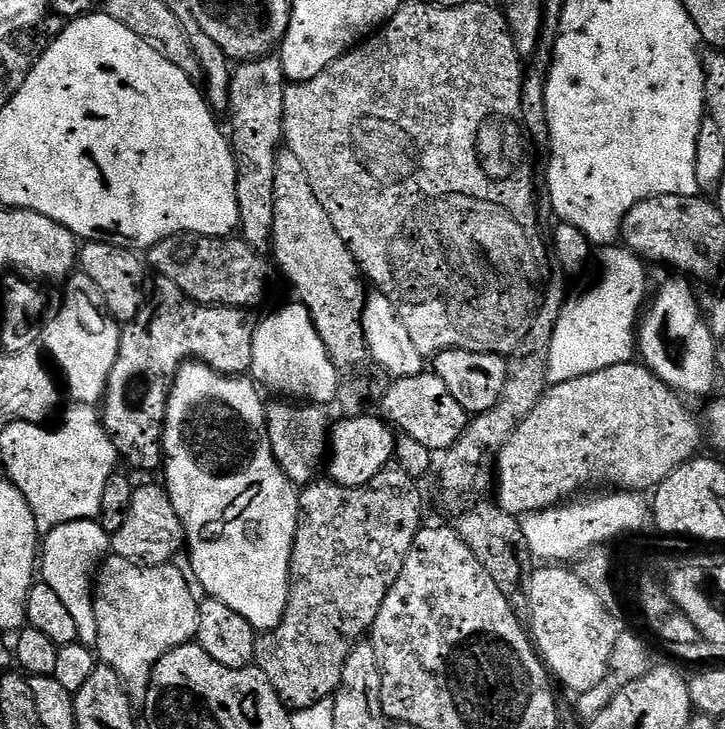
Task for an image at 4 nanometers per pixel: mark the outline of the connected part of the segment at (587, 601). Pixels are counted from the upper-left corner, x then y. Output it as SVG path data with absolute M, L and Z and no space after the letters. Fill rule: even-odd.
M540 566L531 573L526 591L527 623L544 667L573 694L594 690L606 678L614 642L618 642L621 634L621 629L616 628L617 617L607 612L592 589L568 566Z

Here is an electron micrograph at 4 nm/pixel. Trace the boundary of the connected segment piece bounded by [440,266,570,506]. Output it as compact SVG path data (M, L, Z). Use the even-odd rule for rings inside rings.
M558 266L551 267L547 274L547 286L544 287L543 304L539 308L535 324L530 333L522 340L519 346L509 357L509 369L506 386L500 402L496 403L491 411L479 413L468 423L462 438L458 440L441 457L440 486L442 500L450 506L460 502L463 498L482 494L491 489L494 482L495 461L502 446L513 436L514 430L529 416L531 410L544 396L548 389L547 372L549 368L550 349L555 326L560 320L562 310L570 299L568 293L568 276Z

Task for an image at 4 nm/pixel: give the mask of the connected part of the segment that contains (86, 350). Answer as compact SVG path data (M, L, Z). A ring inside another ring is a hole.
M72 288L64 300L64 309L43 325L42 344L48 347L47 355L52 355L57 366L64 371L68 392L76 399L77 405L96 406L103 401L120 350L121 325L97 304L82 289Z

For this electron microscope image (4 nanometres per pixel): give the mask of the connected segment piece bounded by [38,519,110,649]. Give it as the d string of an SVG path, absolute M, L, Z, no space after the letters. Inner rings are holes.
M99 519L66 522L50 530L42 540L39 575L43 583L48 584L54 594L58 594L58 599L74 617L74 624L78 626L77 641L90 649L95 649L98 642L98 618L94 614L94 581L101 564L109 555L110 533L101 526Z

